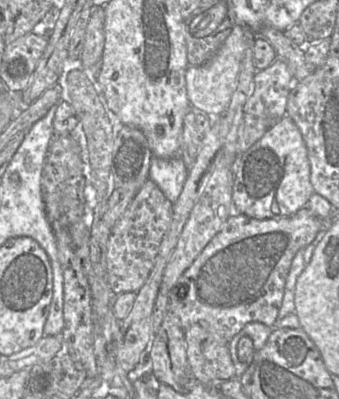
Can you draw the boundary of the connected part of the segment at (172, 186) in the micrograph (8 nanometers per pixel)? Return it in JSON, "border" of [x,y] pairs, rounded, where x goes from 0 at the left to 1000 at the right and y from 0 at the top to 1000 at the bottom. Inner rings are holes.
{"border":[[[448,391],[440,446],[469,469],[487,494],[513,511],[552,446],[552,421],[531,391],[507,396]]]}

